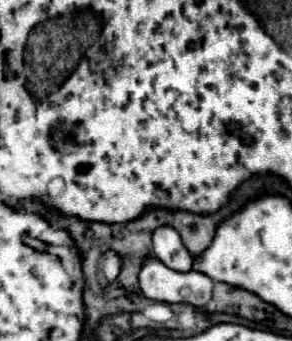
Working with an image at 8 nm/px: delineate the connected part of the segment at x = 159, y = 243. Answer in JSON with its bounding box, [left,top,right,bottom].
[154,227,190,271]

